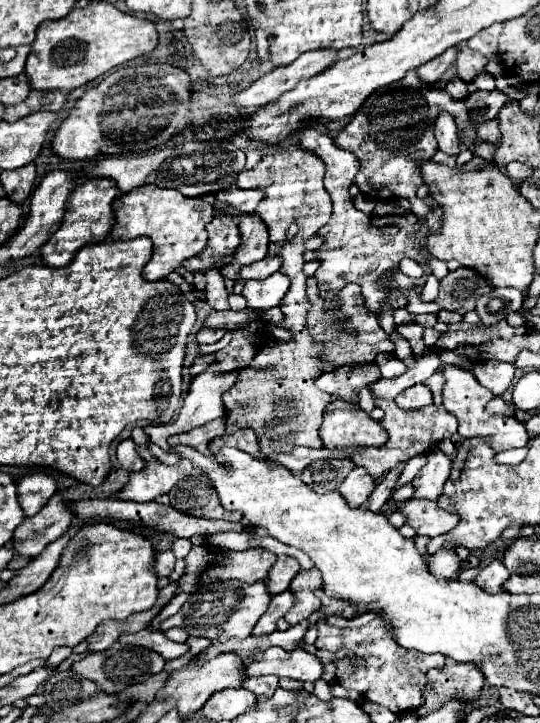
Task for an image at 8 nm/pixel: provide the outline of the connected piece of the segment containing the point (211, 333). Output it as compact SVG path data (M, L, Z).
M202 328L198 334L196 334L196 340L198 344L214 344L218 342L222 336L224 336L224 328L222 330L212 330L212 328Z

